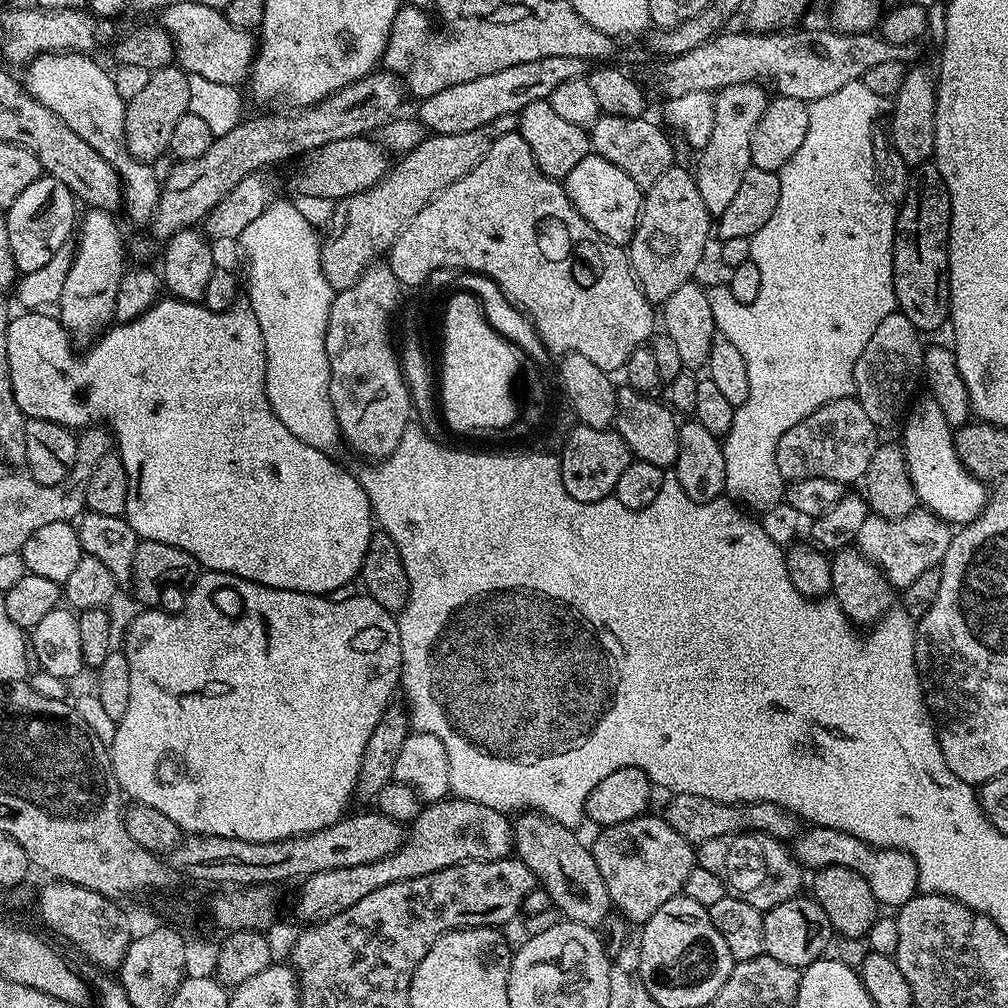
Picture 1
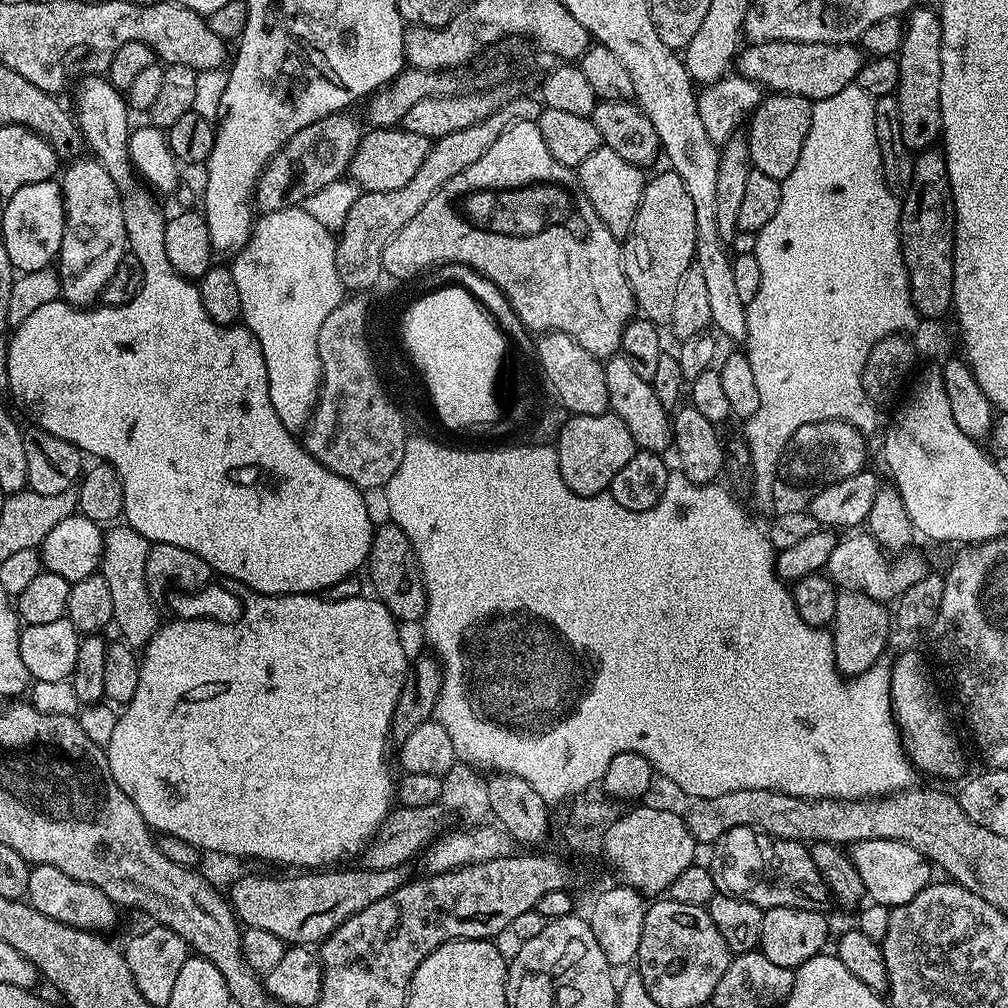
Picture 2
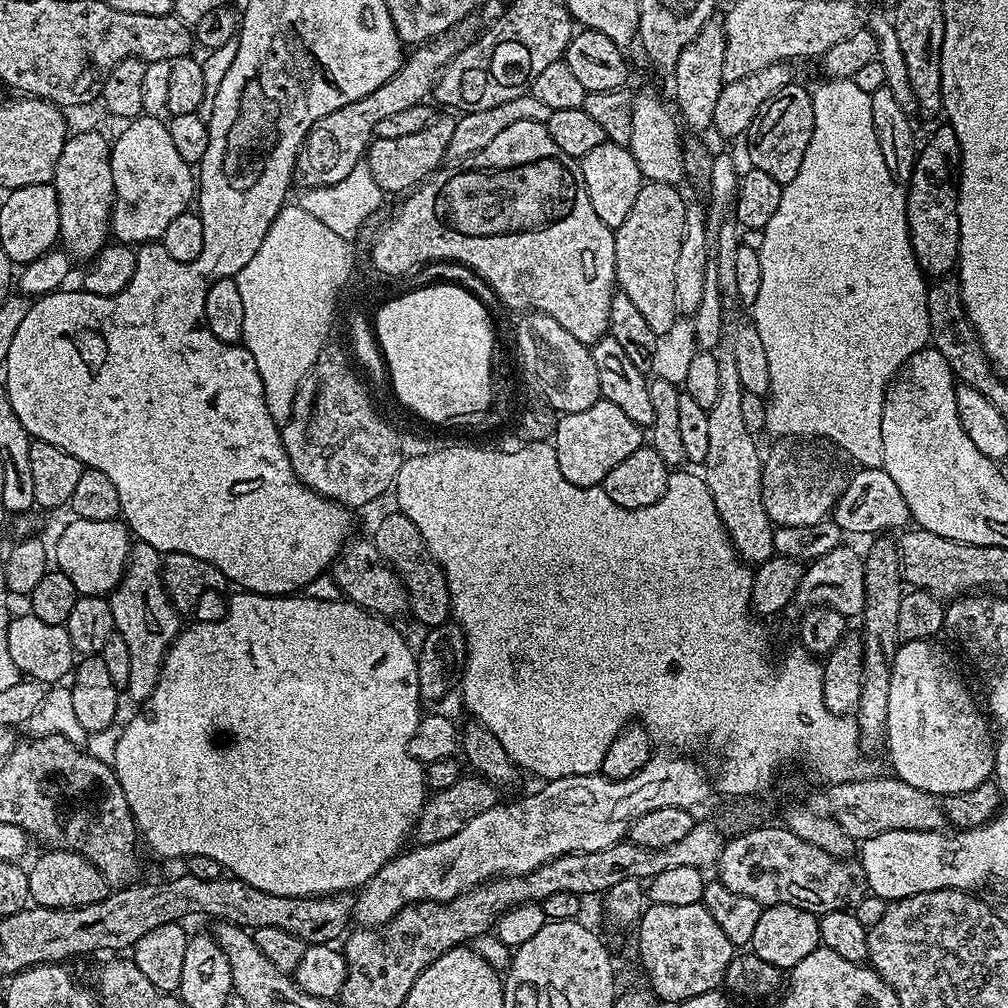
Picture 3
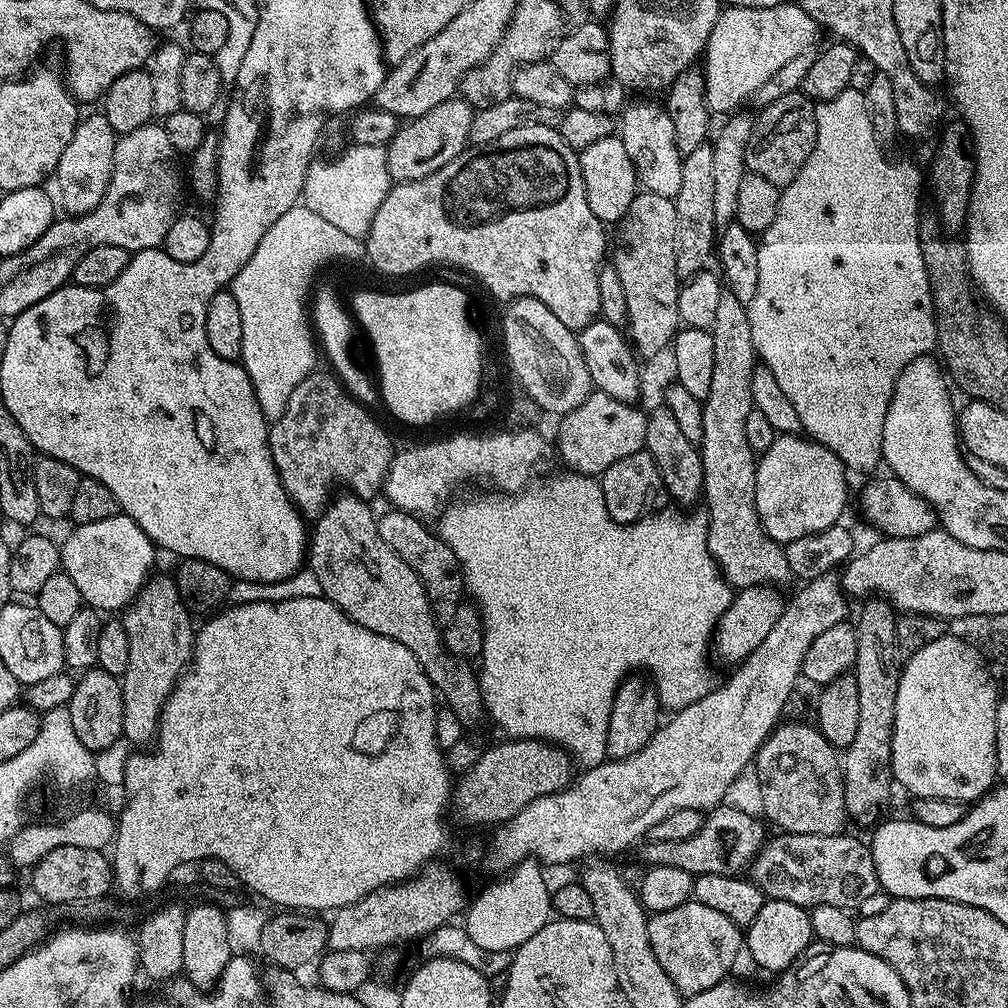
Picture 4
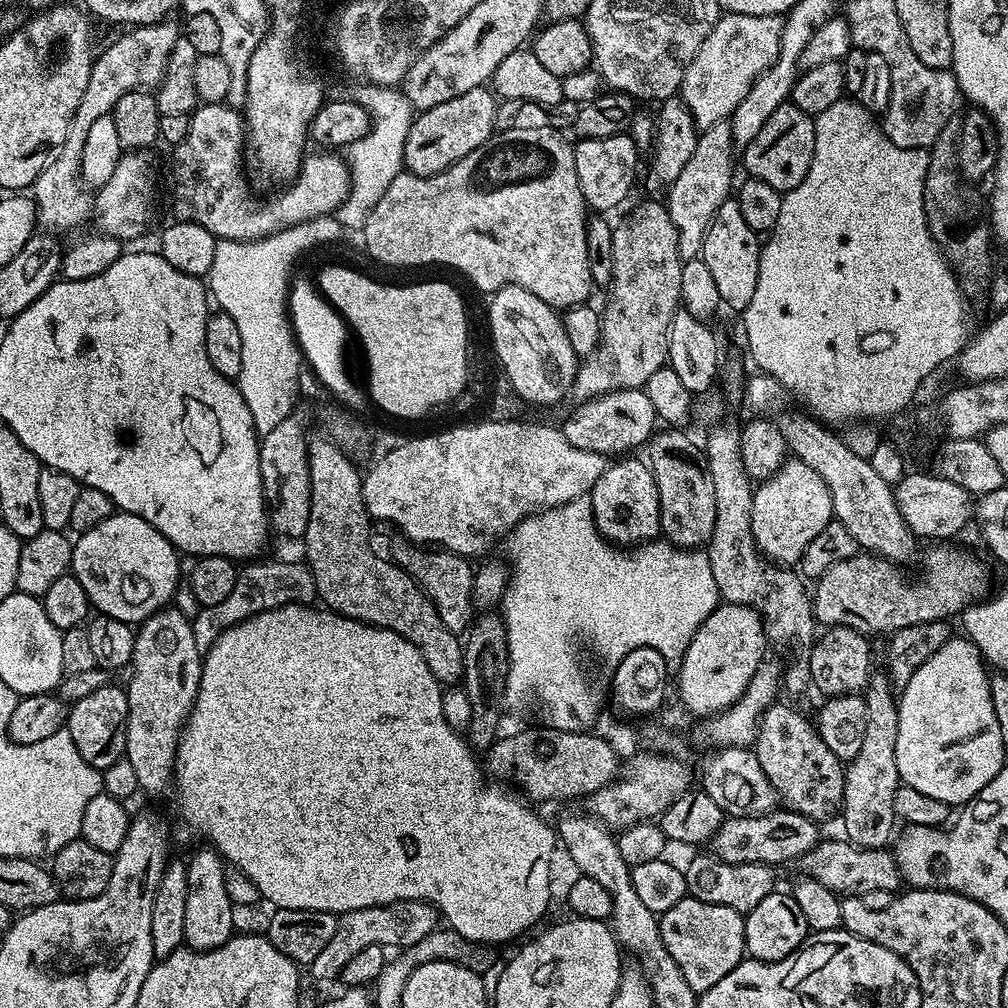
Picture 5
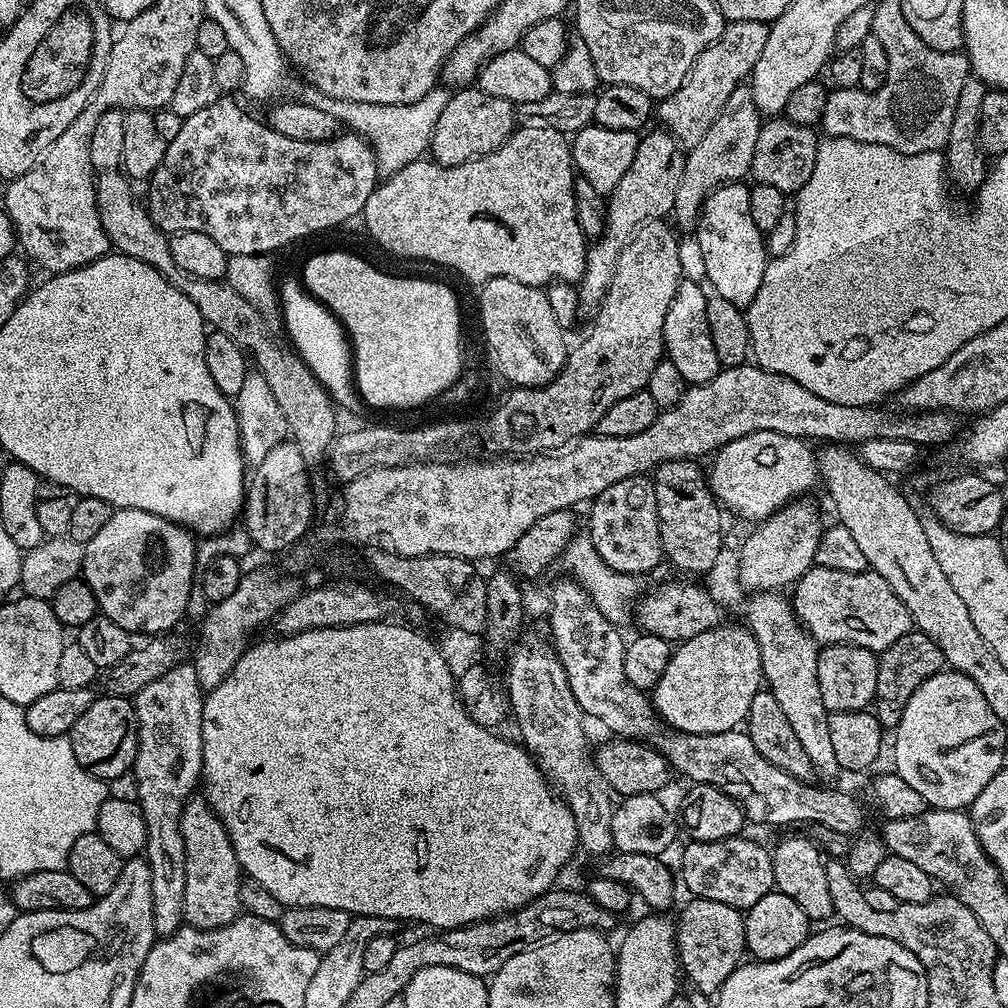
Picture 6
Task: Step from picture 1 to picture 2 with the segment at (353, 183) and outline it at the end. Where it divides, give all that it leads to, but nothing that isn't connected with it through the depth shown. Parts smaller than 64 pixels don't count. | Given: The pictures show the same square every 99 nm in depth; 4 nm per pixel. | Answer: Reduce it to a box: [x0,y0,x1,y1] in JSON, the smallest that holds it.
[347,126,433,192]

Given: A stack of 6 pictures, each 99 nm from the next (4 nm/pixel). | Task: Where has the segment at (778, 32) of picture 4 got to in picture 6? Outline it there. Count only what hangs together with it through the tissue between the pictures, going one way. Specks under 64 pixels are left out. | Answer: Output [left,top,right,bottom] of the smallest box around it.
[658,20,768,149]

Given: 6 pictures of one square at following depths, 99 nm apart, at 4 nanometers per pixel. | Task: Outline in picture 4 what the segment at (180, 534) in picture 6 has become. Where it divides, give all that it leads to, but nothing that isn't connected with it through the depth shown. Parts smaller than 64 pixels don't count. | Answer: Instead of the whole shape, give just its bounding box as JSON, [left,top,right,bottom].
[60,514,158,614]

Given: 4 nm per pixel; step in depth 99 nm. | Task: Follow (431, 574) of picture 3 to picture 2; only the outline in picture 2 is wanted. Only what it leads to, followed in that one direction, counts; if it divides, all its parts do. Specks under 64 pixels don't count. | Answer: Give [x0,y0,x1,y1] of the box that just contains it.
[366,522,428,621]

